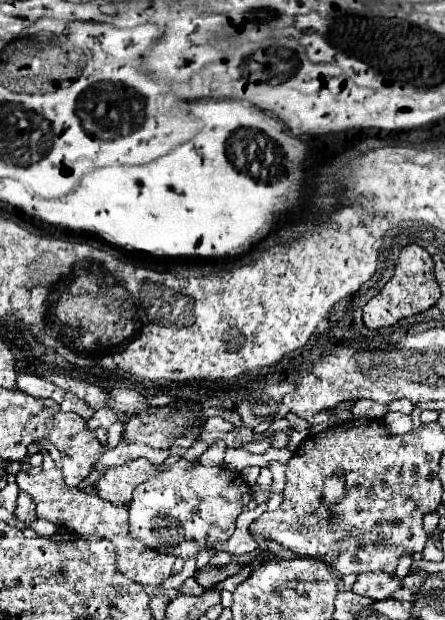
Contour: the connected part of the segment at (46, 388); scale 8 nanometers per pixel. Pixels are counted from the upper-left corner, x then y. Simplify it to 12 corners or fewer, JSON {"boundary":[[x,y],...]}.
{"boundary":[[18,376],[18,390],[62,402],[64,390],[34,376]]}

